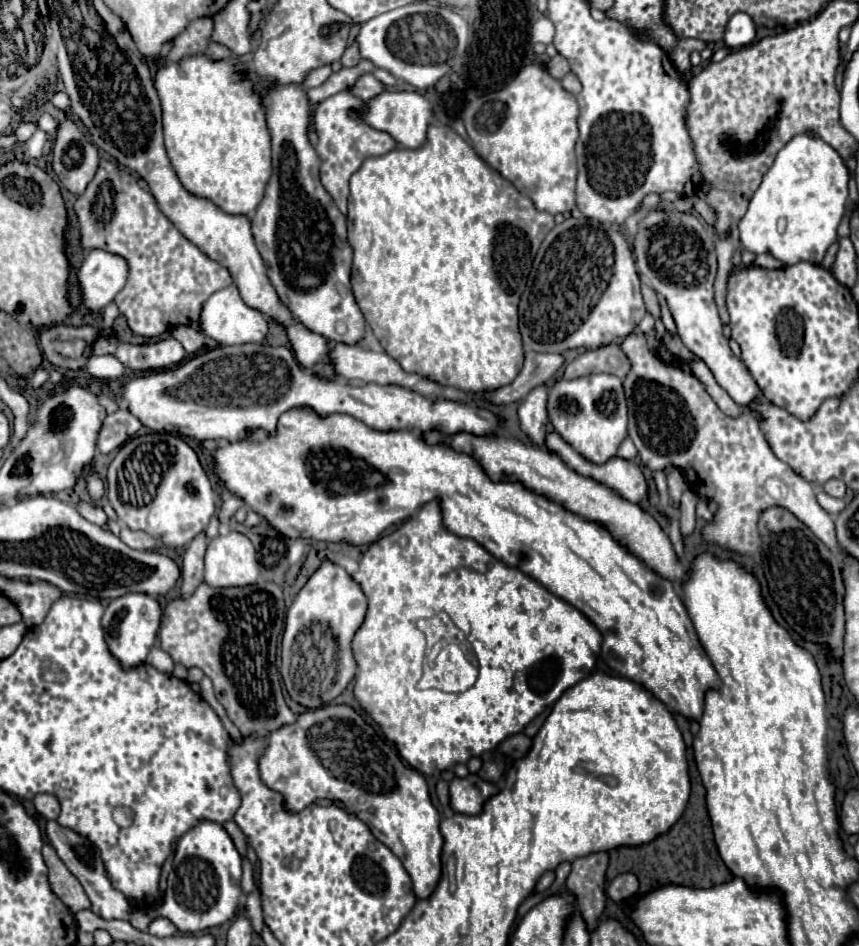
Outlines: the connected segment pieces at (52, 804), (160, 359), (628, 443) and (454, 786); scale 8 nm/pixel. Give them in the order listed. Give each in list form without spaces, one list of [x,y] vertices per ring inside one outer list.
[[[37,795],[37,805],[35,807],[45,819],[57,819],[57,815],[61,811],[55,795]]]
[[[167,337],[155,343],[131,345],[119,343],[115,357],[129,369],[149,371],[149,369],[167,369],[175,367],[185,359],[185,349],[175,337]]]
[[[625,437],[625,441],[619,445],[617,455],[623,457],[623,459],[635,459],[637,457],[637,449],[635,449],[635,445],[633,445],[633,441],[629,437]]]
[[[469,773],[467,777],[455,777],[449,783],[449,805],[455,813],[477,815],[481,813],[481,803],[495,795],[499,789],[487,781],[483,781],[477,773]]]

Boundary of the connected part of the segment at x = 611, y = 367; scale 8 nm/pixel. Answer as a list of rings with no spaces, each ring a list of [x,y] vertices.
[[[617,345],[599,347],[593,351],[585,351],[577,355],[563,373],[563,379],[577,379],[591,373],[609,373],[617,377],[625,377],[629,371],[629,361],[625,353]]]

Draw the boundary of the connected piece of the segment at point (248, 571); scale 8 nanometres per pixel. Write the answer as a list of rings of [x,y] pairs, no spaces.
[[[237,531],[215,537],[205,551],[205,583],[217,589],[253,585],[259,577],[253,543]]]

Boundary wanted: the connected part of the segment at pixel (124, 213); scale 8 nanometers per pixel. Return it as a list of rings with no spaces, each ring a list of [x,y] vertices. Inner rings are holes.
[[[101,159],[99,169],[91,183],[87,185],[85,193],[75,203],[75,213],[79,217],[81,227],[81,243],[85,249],[101,247],[105,251],[123,255],[129,263],[129,279],[123,291],[115,297],[115,303],[119,311],[127,317],[129,327],[143,337],[159,337],[161,333],[177,327],[177,325],[191,325],[197,327],[197,319],[201,313],[201,303],[205,299],[233,283],[227,269],[211,261],[207,255],[203,255],[189,239],[185,239],[173,223],[159,211],[153,195],[145,191],[141,185],[137,185],[137,177],[117,167],[117,163],[111,163],[107,159]]]

